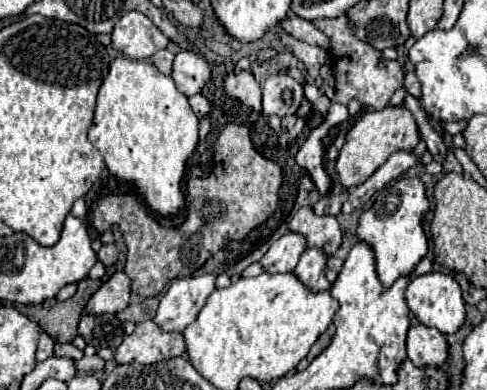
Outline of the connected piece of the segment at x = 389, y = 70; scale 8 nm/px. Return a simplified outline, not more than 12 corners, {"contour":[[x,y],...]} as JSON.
{"contour":[[346,16],[316,20],[330,40],[332,102],[390,104],[404,84],[398,60],[356,38]]}

